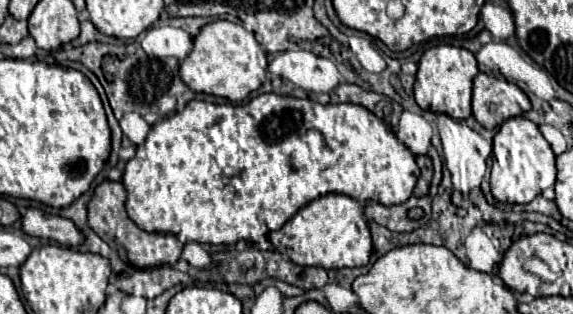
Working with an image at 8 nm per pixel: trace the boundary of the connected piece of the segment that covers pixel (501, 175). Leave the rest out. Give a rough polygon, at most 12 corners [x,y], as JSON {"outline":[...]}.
{"outline":[[509,118],[493,138],[491,194],[527,204],[555,184],[537,124]]}

